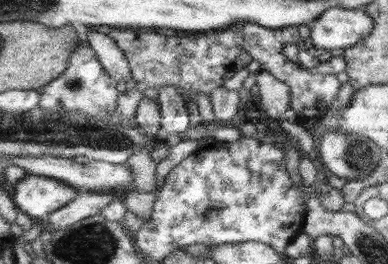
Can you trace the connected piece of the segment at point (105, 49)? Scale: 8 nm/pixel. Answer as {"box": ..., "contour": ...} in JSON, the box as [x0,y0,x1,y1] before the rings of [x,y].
{"box":[87,32,132,81],"contour":[[[88,32],[87,44],[93,47],[97,57],[107,73],[117,81],[124,81],[132,78],[131,66],[117,42],[103,32]]]}

